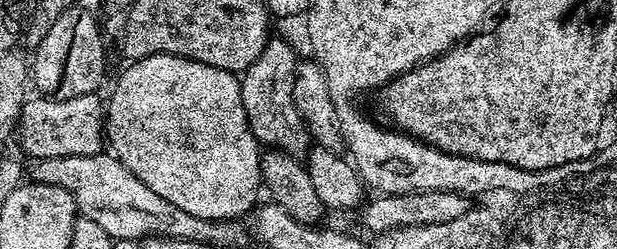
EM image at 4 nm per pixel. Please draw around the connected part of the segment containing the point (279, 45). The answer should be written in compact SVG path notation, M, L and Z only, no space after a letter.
M272 38L262 50L262 54L254 58L254 66L250 66L239 77L239 82L242 106L246 110L248 125L261 145L290 156L304 158L313 147L313 142L306 122L302 122L294 106L297 63L298 55L296 56L295 50L286 41Z

